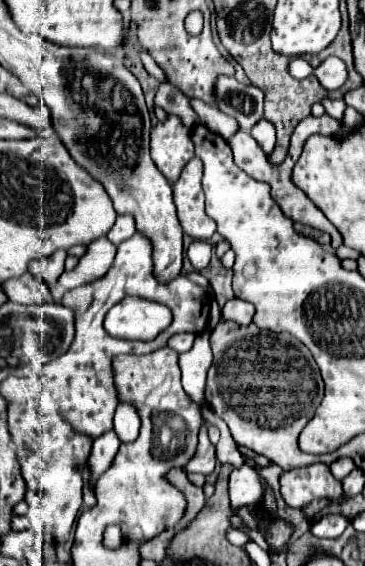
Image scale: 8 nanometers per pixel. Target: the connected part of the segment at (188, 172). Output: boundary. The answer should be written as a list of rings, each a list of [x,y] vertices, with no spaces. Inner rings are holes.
[[[195,156],[187,162],[179,180],[173,184],[173,196],[183,232],[197,240],[209,240],[215,232],[215,222],[205,214],[201,176],[203,166]]]

